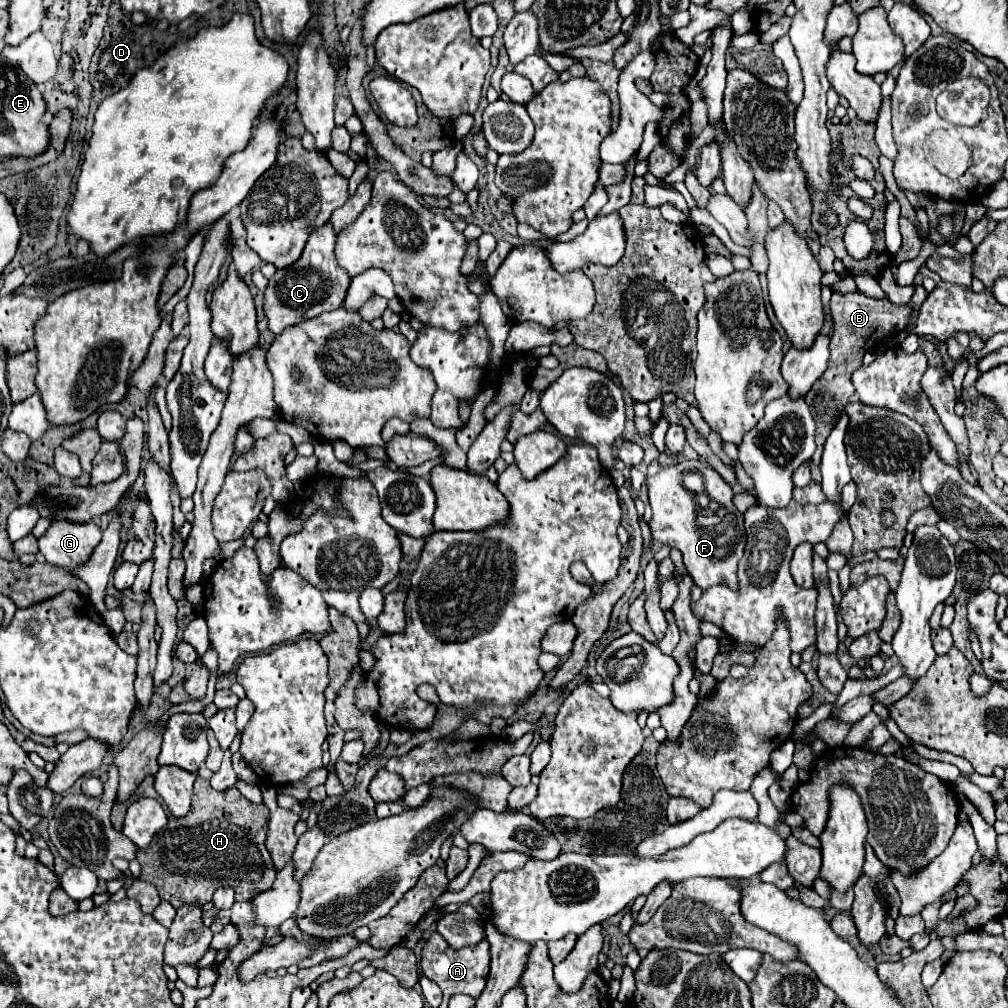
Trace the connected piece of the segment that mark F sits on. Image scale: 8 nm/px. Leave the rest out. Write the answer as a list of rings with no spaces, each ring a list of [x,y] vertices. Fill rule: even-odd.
[[[684,461],[672,467],[664,467],[658,475],[648,477],[648,495],[652,505],[652,543],[666,543],[670,547],[678,547],[684,555],[684,565],[694,579],[694,583],[706,591],[712,585],[728,585],[730,589],[738,587],[736,567],[744,553],[746,531],[744,531],[744,515],[732,503],[730,485],[710,467],[710,465],[692,465],[692,461]],[[690,471],[698,471],[704,479],[706,495],[710,499],[710,507],[704,511],[696,505],[694,493],[688,491],[684,483],[684,475]]]

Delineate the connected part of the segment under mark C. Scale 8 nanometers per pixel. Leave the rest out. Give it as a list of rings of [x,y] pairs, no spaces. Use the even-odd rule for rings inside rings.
[[[326,223],[320,229],[314,229],[300,261],[296,261],[286,269],[278,269],[276,275],[270,279],[268,289],[264,293],[264,311],[272,333],[278,335],[290,325],[296,325],[308,317],[316,317],[318,313],[338,309],[342,305],[346,297],[346,289],[350,285],[350,277],[348,273],[344,273],[344,269],[338,267],[334,257],[334,245],[336,245],[336,235],[330,223]],[[310,271],[314,271],[318,277],[314,277]]]

